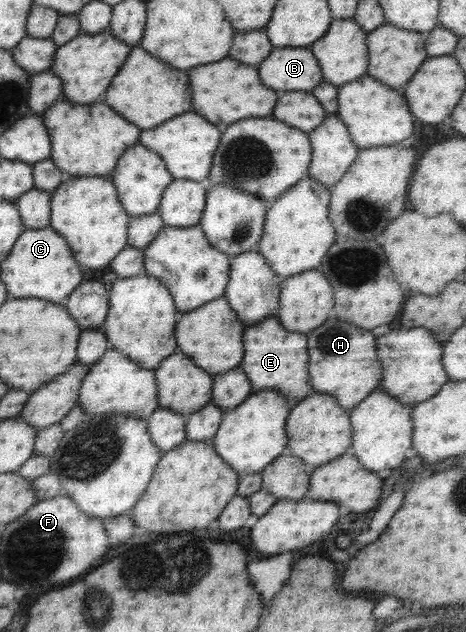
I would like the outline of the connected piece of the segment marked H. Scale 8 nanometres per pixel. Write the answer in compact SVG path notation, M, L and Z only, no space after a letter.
M330 314L318 328L313 328L307 333L307 344L310 356L308 362L310 384L317 393L333 396L342 408L351 410L378 389L383 377L381 362L376 356L376 338L368 330L358 328Z

